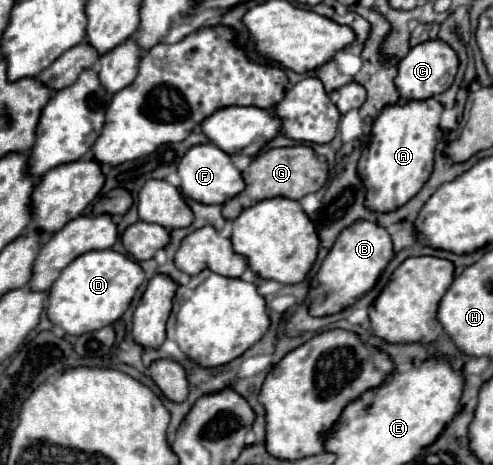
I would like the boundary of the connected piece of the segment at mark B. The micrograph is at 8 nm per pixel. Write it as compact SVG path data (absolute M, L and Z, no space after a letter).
M359 219L359 223L353 223L351 227L343 229L331 253L325 257L317 277L313 279L313 289L307 297L309 313L321 317L351 307L361 295L373 289L373 285L377 283L379 275L383 273L383 269L391 259L393 259L393 243L385 227Z

